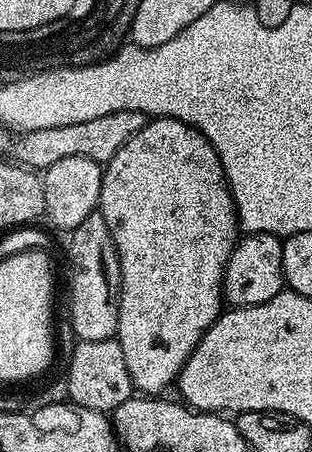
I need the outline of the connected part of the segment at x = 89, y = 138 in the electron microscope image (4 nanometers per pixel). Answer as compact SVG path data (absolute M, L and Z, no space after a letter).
M115 111L115 115L99 115L99 119L87 119L87 123L67 123L67 127L43 127L43 131L22 133L17 140L17 157L20 164L34 170L44 171L59 159L82 157L107 163L131 139L143 131L147 117L139 111Z

